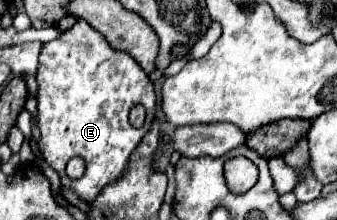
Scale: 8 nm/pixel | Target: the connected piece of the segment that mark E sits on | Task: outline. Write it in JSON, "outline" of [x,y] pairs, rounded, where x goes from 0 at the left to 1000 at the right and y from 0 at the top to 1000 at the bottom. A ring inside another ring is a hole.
{"outline":[[[226,91],[226,109],[208,136],[184,145],[166,182],[136,191],[125,209],[107,373],[113,373],[107,455],[113,455],[119,700],[178,791],[184,845],[214,855],[243,909],[255,909],[267,927],[309,845],[320,845],[326,827],[338,827],[344,809],[362,800],[362,782],[374,773],[374,745],[386,727],[386,700],[415,655],[421,618],[439,600],[439,582],[457,545],[457,509],[463,509],[457,391],[451,391],[439,336],[415,309],[415,291],[404,273],[392,273],[386,245],[338,227],[315,191],[315,173],[291,136],[279,136],[255,91]],[[404,473],[433,482],[433,555],[409,591],[380,555],[386,491]],[[220,709],[237,709],[255,736],[255,791],[231,818],[214,818],[196,800],[196,745]]]}

